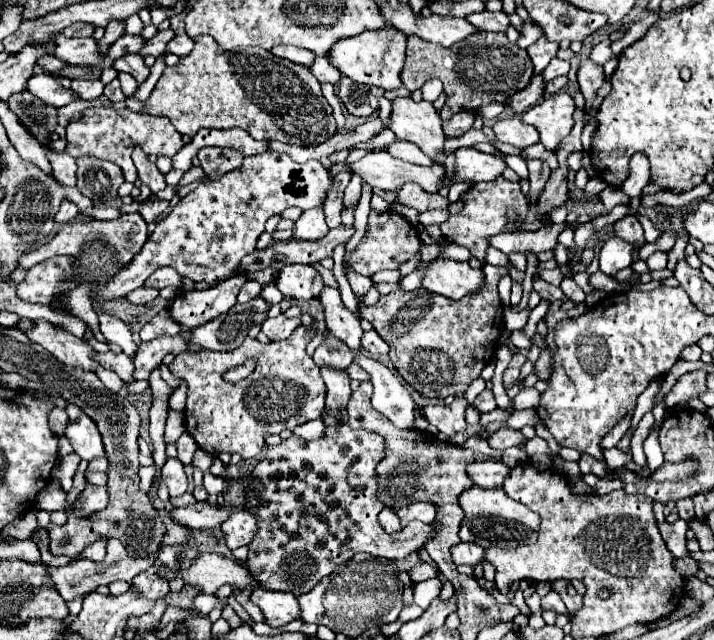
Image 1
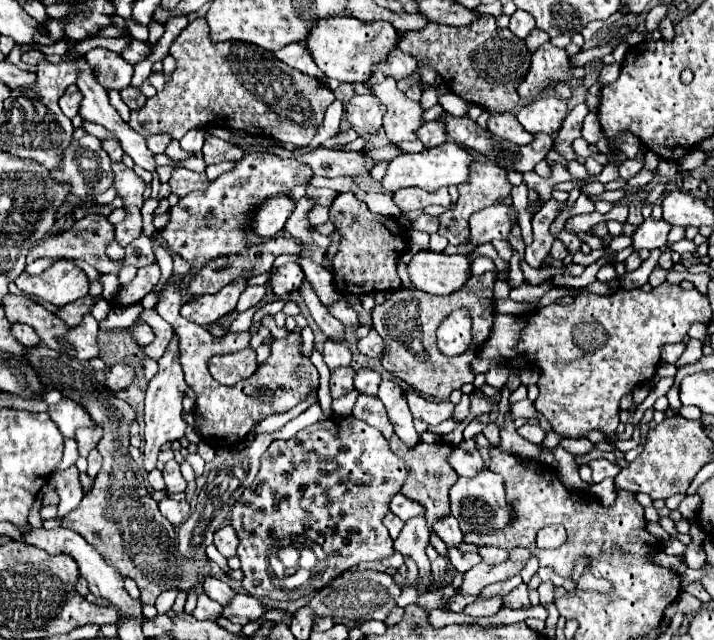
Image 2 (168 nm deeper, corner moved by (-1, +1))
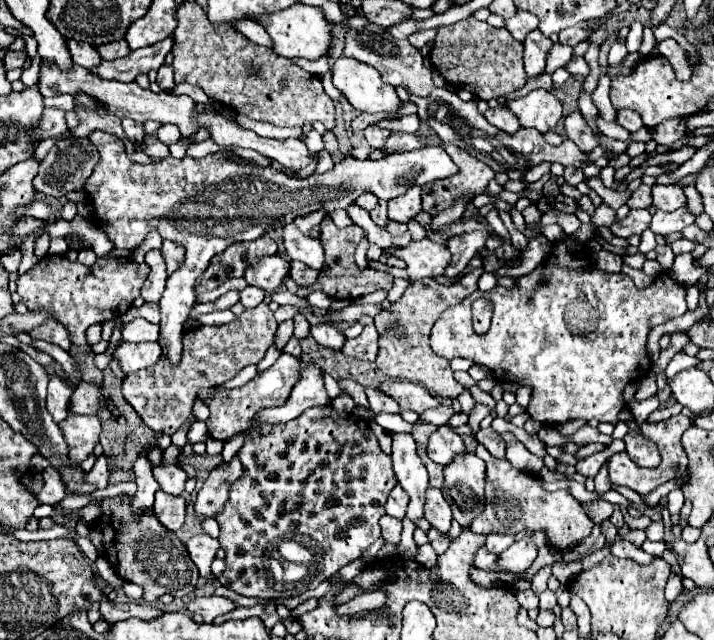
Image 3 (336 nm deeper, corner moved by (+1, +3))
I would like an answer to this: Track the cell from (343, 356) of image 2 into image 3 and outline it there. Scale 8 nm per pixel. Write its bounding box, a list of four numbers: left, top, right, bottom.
[310,324,344,350]

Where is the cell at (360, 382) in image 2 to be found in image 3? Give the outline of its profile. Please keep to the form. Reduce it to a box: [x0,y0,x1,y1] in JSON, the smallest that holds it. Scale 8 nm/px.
[366,388,400,414]

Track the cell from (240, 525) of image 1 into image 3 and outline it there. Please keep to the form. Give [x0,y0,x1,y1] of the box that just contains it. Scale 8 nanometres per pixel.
[184,534,220,585]

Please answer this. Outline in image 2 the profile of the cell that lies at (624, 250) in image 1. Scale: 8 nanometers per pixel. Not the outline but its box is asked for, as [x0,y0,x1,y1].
[632,218,672,252]

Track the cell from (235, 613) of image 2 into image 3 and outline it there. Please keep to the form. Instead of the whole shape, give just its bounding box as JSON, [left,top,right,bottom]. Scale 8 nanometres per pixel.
[186,596,236,624]

